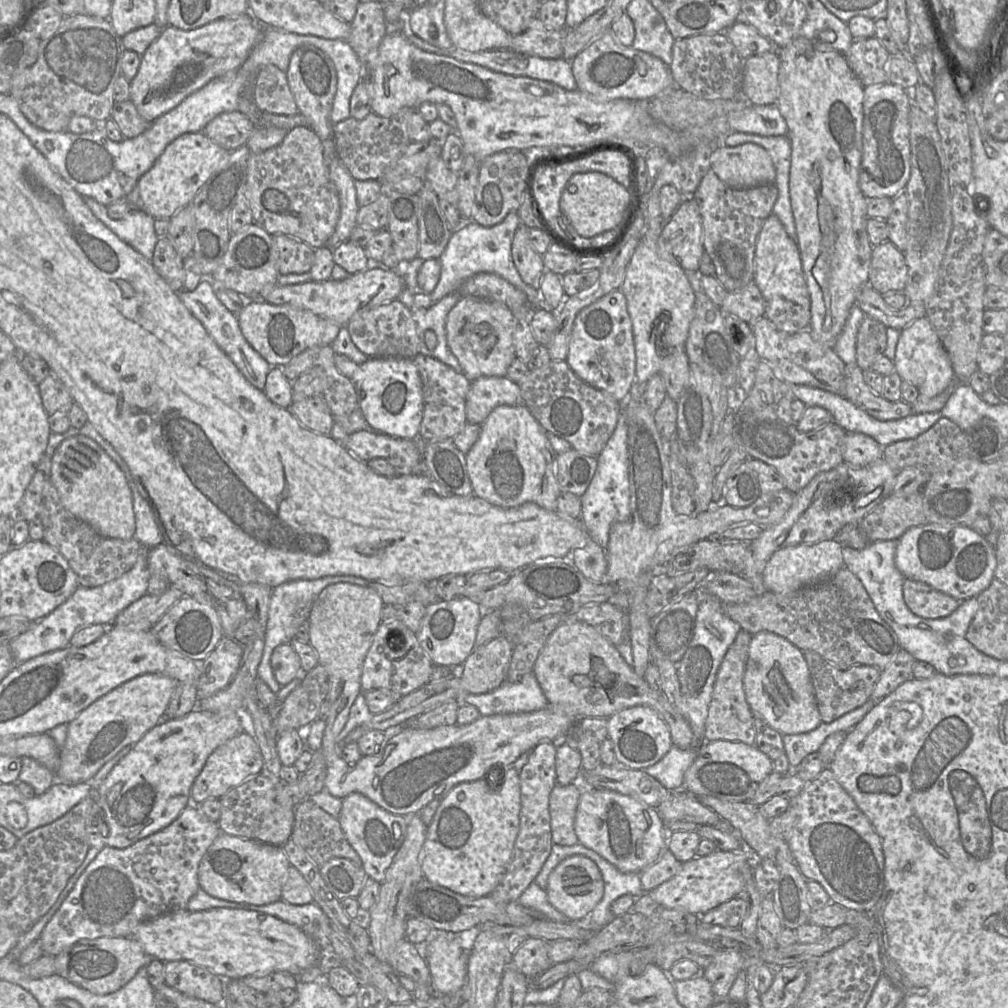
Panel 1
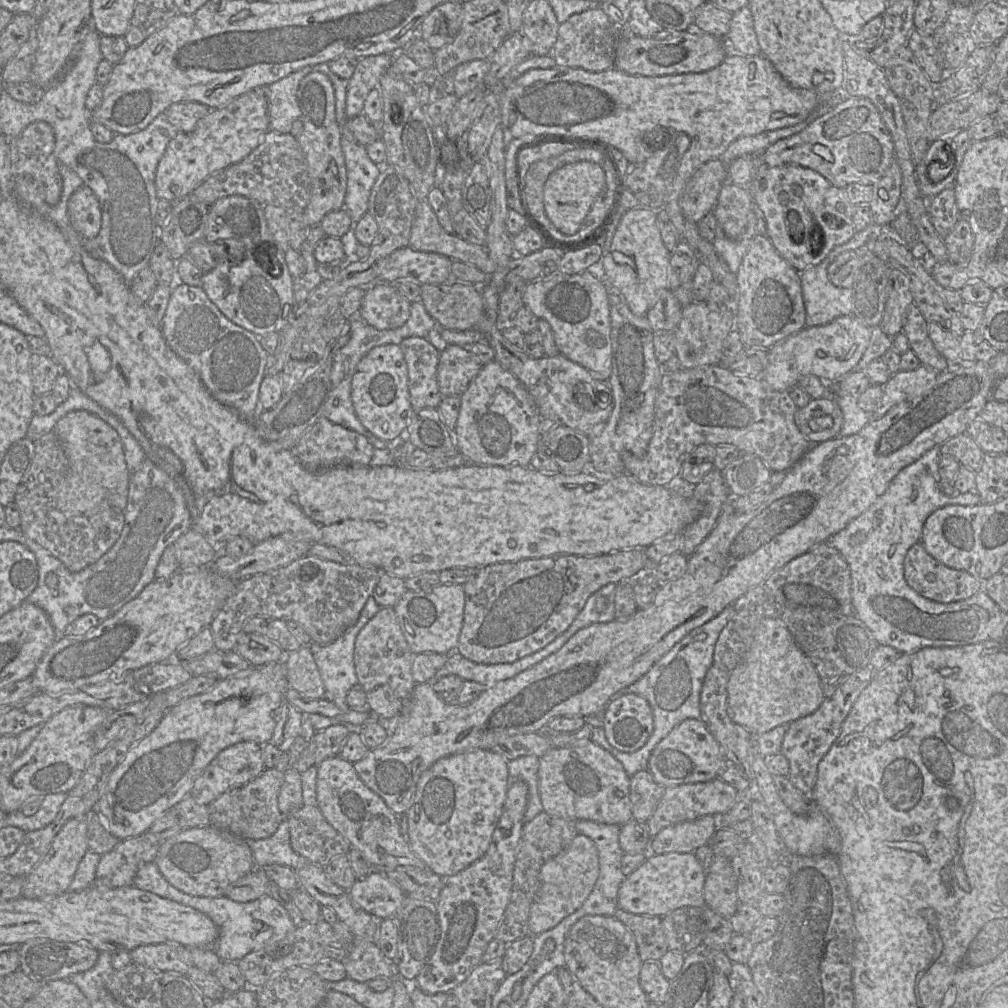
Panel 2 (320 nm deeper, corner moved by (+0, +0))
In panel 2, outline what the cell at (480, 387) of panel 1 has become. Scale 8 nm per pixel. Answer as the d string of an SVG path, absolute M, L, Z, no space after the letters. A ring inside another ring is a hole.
M448 344L440 353L437 368L437 381L442 397L461 397L482 366L478 357L466 348Z

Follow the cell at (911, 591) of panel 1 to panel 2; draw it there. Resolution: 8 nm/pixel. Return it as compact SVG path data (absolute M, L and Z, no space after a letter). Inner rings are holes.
M921 542L915 543L904 559L906 583L920 596L938 603L952 603L967 599L983 589L982 581L968 572L949 568L927 553Z

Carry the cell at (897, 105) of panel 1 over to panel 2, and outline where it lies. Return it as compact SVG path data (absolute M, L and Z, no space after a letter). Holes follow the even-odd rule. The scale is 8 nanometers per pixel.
M845 98L801 132L758 154L734 160L727 167L727 180L741 188L749 188L759 168L798 165L818 172L835 187L844 189L853 183L877 184L894 158L892 137L875 105L866 98Z

